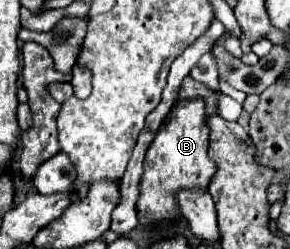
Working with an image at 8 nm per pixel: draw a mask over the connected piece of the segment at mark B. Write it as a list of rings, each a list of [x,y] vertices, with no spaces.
[[[191,98],[177,102],[145,154],[145,174],[141,178],[141,194],[137,202],[139,222],[169,222],[179,216],[179,206],[175,206],[177,190],[209,184],[215,174],[215,164],[207,158],[207,140],[205,100]]]

